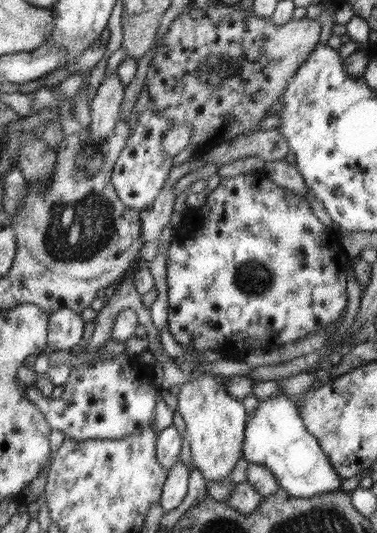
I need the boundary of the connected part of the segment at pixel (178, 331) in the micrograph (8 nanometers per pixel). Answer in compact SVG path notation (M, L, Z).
M263 171L251 174L240 174L232 178L221 178L220 183L205 203L198 209L190 209L190 216L184 220L184 227L178 229L171 237L166 255L167 264L167 295L168 295L168 331L172 337L188 351L204 351L205 349L219 349L223 354L243 355L250 350L271 349L293 344L304 336L314 335L320 331L330 331L340 317L346 312L346 274L342 267L342 255L338 251L338 240L341 232L326 227L308 207L298 194L286 191L283 186L276 186L266 179Z

